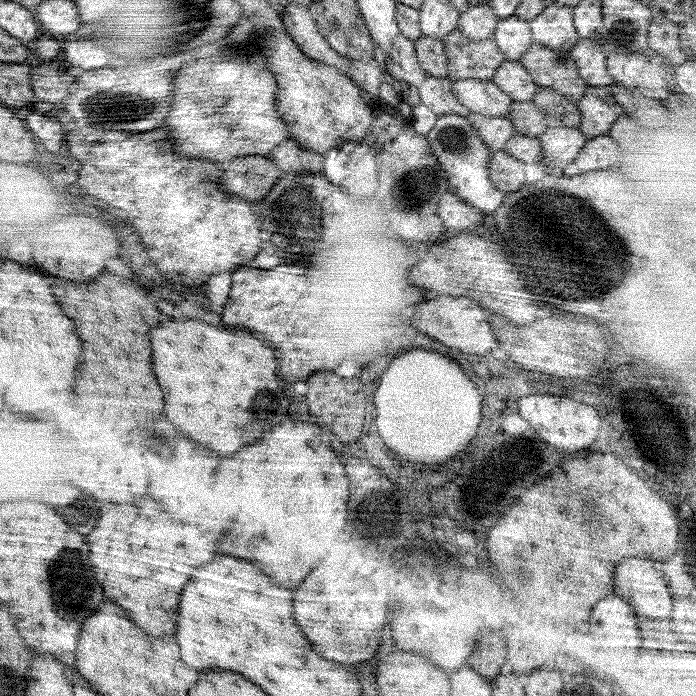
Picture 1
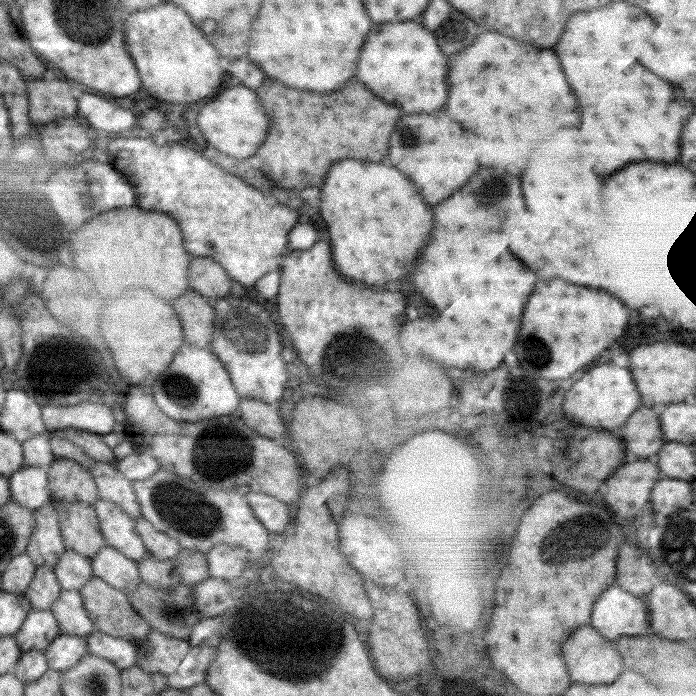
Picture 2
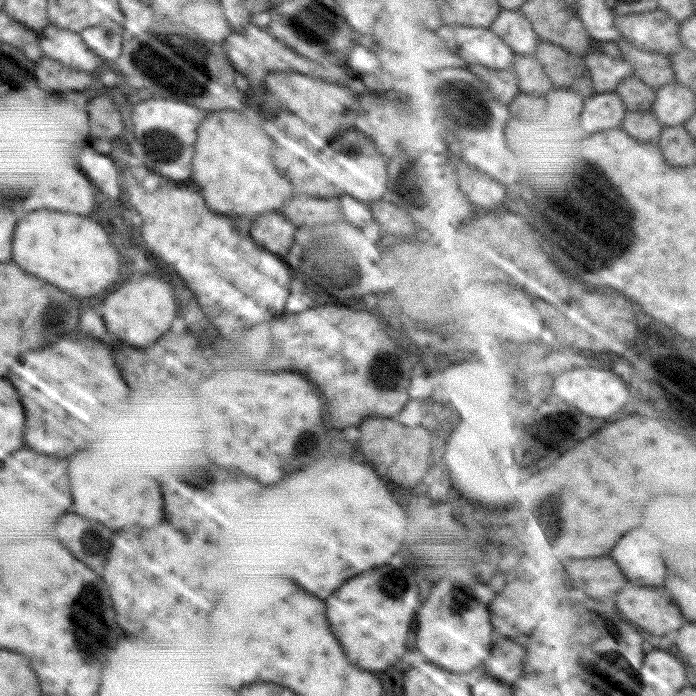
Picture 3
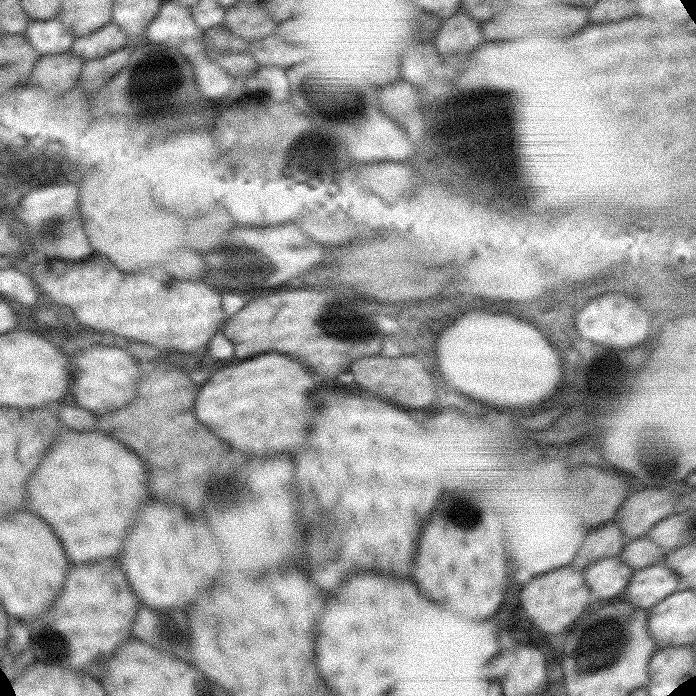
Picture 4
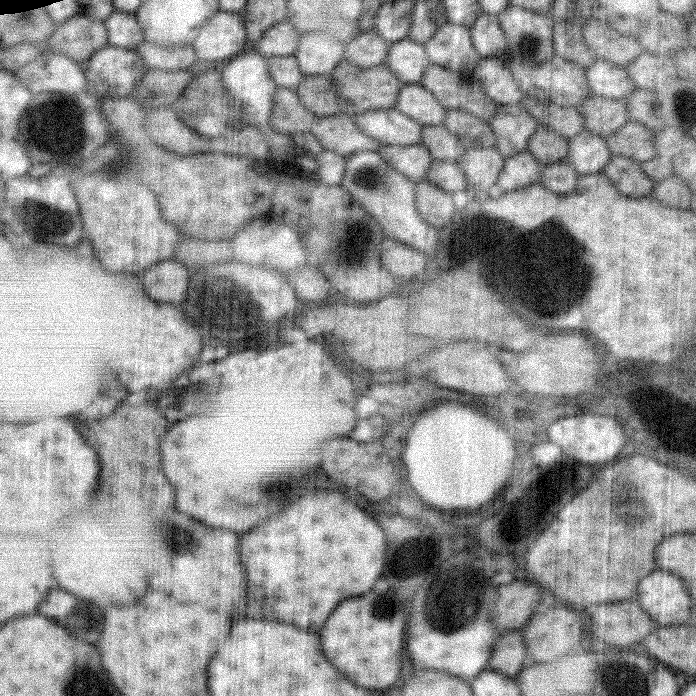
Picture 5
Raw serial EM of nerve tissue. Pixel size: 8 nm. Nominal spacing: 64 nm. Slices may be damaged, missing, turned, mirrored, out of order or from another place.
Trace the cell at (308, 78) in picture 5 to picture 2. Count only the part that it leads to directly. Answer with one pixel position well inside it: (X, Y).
(68, 481)

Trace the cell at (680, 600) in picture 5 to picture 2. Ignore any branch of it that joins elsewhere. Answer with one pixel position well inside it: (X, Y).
(617, 614)

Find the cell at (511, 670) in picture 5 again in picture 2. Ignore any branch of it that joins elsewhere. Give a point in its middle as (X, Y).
(643, 430)

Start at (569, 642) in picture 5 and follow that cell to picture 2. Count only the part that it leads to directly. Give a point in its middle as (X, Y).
(630, 487)

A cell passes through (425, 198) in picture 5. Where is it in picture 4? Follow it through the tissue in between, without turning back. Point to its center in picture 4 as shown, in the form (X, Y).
(398, 101)

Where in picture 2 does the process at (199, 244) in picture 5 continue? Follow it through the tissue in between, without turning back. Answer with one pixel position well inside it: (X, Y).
(197, 314)

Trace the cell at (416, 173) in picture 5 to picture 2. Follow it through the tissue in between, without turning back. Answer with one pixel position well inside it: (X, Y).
(160, 545)

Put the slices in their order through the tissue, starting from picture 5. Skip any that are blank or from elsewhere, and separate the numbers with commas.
5, 1, 3, 4, 2

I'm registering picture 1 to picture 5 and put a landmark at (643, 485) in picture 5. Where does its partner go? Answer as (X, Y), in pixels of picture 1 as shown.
(610, 491)

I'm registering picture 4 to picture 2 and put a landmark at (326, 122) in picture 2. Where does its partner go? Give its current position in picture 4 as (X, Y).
(158, 435)

